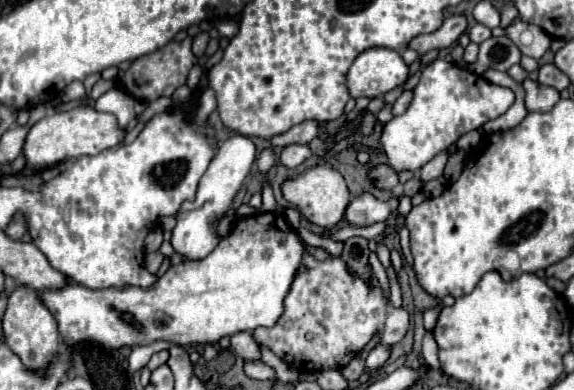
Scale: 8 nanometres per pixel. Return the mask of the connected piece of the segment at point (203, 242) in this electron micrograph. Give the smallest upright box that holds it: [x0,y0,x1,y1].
[170,136,256,262]

